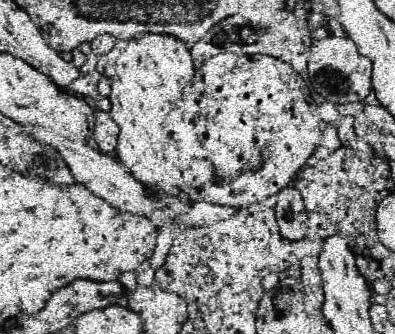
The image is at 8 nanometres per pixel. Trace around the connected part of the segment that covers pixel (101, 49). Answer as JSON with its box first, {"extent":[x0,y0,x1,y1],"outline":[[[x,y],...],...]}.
{"extent":[91,35,115,55],"outline":[[[101,35],[101,37],[97,37],[97,39],[91,43],[91,49],[93,49],[95,55],[105,55],[105,53],[109,53],[109,51],[113,49],[113,45],[115,45],[115,37],[111,37],[111,35]]]}

